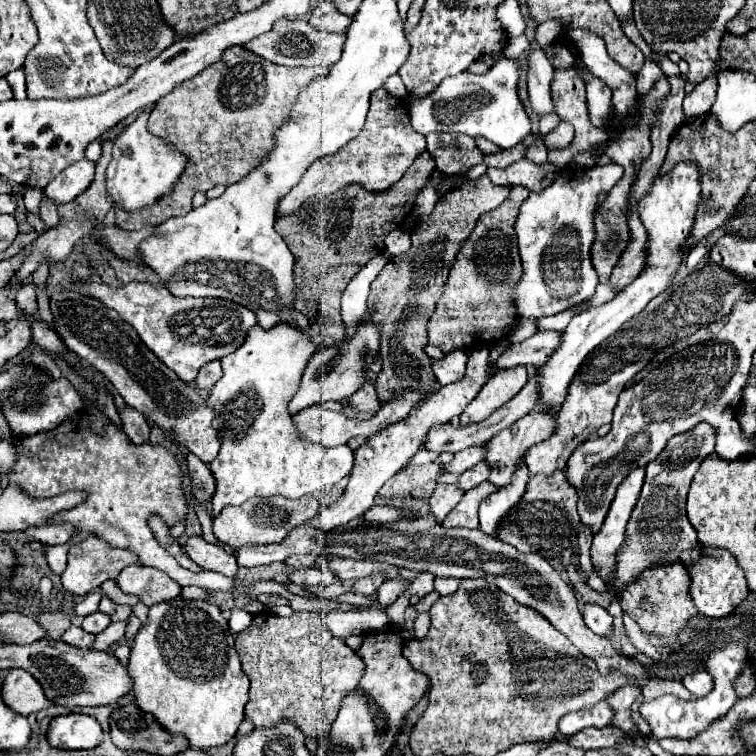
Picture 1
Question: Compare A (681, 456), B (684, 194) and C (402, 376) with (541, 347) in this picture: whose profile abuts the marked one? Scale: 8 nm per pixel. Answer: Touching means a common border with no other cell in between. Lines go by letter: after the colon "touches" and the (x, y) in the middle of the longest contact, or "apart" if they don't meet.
A: apart
B: touches (551, 351)
C: apart

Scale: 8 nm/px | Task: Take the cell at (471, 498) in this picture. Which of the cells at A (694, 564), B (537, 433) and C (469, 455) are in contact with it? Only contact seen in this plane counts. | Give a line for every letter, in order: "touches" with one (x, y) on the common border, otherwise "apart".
A: apart
B: touches (492, 484)
C: apart

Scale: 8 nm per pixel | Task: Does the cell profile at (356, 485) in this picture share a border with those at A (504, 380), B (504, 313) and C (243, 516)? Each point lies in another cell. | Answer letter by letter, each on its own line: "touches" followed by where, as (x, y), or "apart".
A: touches (475, 395)
B: touches (477, 347)
C: touches (313, 517)

